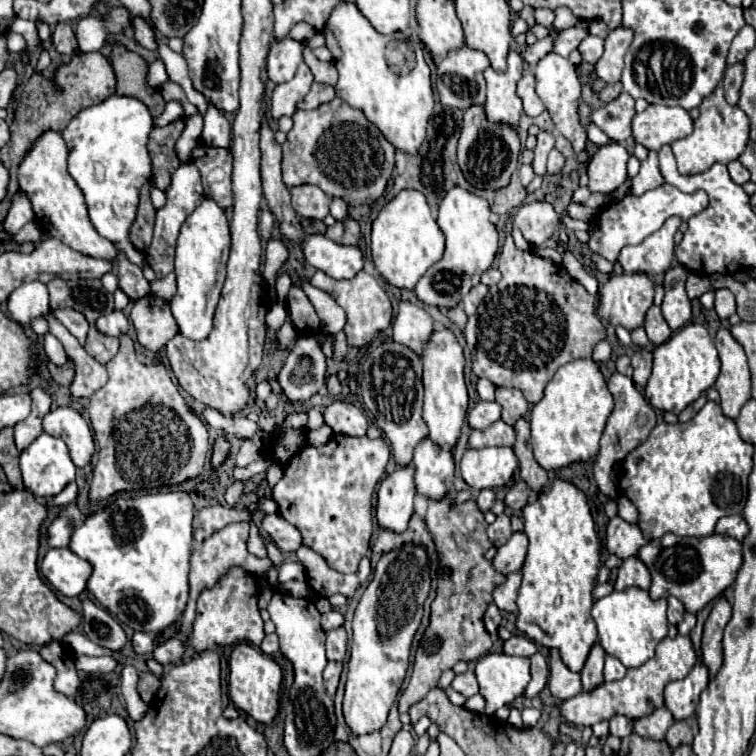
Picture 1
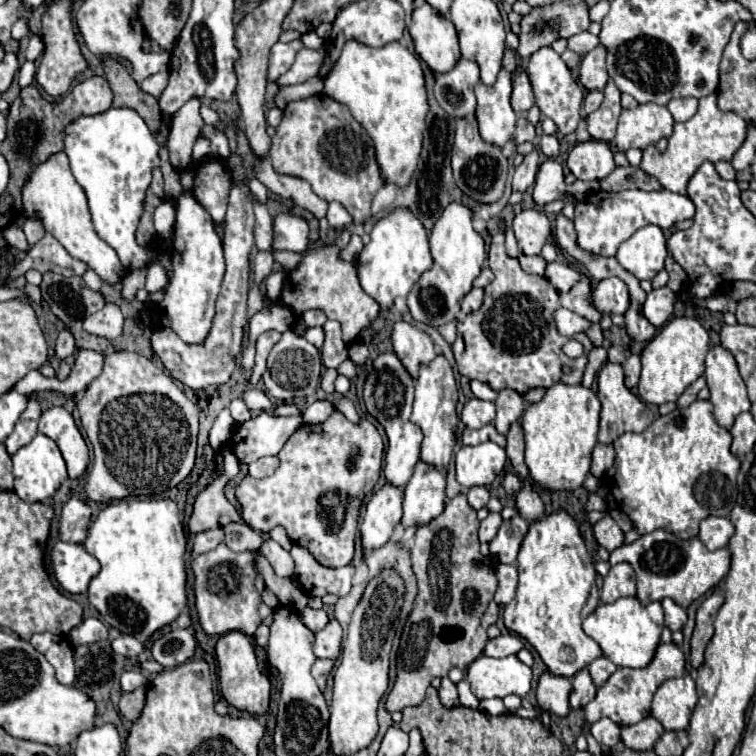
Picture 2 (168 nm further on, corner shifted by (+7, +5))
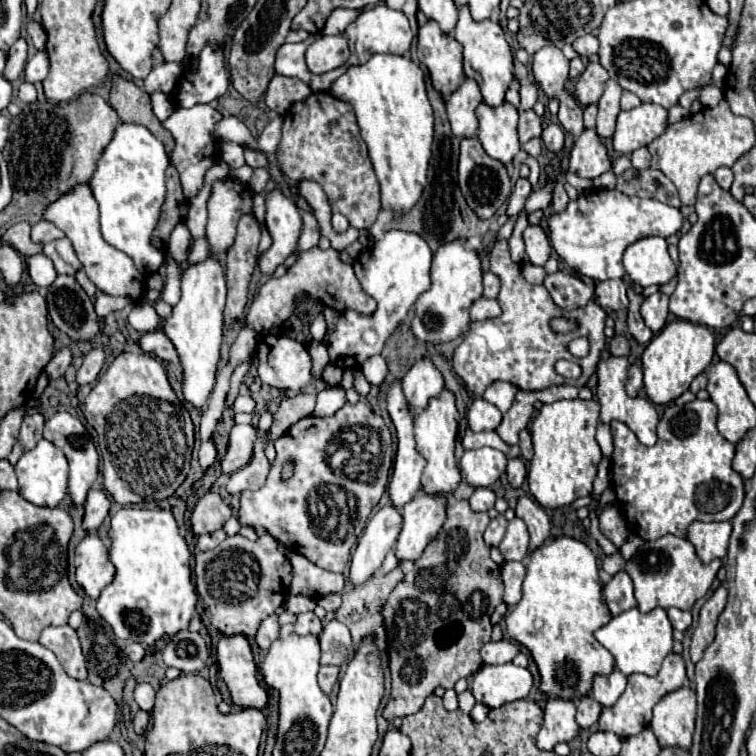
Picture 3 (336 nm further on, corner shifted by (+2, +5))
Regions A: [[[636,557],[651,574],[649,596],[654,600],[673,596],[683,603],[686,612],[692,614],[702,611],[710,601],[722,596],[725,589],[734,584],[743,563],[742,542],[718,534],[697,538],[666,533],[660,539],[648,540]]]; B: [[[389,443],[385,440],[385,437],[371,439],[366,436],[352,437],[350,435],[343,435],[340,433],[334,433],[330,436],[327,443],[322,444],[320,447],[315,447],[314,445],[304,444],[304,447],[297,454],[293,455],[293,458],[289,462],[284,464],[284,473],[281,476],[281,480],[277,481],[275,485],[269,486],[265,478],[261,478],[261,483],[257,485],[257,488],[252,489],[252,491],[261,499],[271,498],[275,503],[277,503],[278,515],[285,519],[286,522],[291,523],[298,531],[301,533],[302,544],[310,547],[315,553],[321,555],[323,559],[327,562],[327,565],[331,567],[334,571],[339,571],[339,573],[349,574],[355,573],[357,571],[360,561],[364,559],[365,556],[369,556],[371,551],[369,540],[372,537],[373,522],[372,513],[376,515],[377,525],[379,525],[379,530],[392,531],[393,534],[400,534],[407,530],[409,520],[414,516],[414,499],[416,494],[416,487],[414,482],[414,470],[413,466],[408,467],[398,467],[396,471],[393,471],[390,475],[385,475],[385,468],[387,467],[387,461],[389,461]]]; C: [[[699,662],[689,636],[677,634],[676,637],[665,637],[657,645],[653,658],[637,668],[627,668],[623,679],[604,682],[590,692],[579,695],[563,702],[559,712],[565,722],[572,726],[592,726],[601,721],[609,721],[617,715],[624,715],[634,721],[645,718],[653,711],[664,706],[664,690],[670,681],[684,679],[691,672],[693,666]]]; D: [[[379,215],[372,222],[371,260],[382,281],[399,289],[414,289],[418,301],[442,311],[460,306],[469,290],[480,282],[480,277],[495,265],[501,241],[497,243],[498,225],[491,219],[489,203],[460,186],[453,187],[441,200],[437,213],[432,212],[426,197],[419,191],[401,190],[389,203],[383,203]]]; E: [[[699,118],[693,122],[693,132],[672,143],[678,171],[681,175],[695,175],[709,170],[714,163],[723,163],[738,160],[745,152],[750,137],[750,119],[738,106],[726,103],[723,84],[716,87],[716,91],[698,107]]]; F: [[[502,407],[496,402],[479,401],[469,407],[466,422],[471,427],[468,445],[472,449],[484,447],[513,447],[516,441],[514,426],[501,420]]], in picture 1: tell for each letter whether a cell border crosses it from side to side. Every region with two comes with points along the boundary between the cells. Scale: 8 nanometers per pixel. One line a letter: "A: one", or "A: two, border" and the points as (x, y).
A: one
B: two, border (385, 475), (377, 484), (374, 492), (373, 512)
C: one
D: two, border (435, 215), (436, 225), (444, 237), (444, 249), (440, 258), (418, 279), (414, 288)
E: one
F: two, border (500, 420), (495, 420), (485, 428), (472, 430)

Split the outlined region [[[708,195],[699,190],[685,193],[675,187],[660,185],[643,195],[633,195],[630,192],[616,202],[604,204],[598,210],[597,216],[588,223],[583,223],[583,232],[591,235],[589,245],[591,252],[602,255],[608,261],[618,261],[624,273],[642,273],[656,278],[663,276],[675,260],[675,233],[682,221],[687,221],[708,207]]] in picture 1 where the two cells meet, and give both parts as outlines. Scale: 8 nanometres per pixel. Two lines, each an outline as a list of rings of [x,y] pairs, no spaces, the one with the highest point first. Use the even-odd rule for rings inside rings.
[[[666,182],[664,185],[652,189],[652,191],[643,193],[643,195],[637,196],[628,192],[623,199],[609,204],[605,203],[597,209],[596,218],[588,223],[583,223],[581,229],[591,235],[589,242],[586,243],[591,252],[602,255],[608,261],[615,262],[623,247],[642,243],[648,235],[659,230],[669,217],[674,216],[688,222],[691,217],[698,215],[708,207],[708,203],[708,195],[705,191],[685,193],[678,187],[668,185]]]
[[[669,217],[665,223],[648,235],[642,243],[625,246],[619,252],[617,261],[624,273],[642,273],[656,278],[663,276],[675,260],[675,233],[680,228],[681,218]]]

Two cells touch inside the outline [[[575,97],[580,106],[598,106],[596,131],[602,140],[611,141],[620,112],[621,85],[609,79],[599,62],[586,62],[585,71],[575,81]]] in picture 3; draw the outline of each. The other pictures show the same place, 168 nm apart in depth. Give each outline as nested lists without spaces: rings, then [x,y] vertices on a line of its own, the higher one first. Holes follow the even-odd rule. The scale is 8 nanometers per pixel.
[[[586,62],[585,71],[575,81],[575,97],[580,106],[587,107],[599,102],[609,79],[607,70],[599,62]]]
[[[608,79],[605,90],[597,102],[596,131],[602,140],[611,141],[615,132],[617,115],[620,112],[621,85],[616,80]]]

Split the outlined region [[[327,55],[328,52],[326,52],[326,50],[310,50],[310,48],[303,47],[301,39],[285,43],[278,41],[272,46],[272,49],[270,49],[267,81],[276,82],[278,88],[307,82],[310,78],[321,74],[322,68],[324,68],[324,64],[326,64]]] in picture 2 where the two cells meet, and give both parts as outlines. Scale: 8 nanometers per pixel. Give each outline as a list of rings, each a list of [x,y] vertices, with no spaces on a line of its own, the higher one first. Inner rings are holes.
[[[301,39],[292,42],[278,41],[269,53],[269,62],[267,67],[267,81],[275,82],[282,74],[288,72],[294,63],[296,53],[303,47]]]
[[[302,47],[296,53],[290,70],[276,79],[275,82],[278,84],[278,88],[302,84],[310,80],[310,78],[314,78],[314,76],[319,76],[324,64],[326,64],[327,55],[326,50],[318,51]]]

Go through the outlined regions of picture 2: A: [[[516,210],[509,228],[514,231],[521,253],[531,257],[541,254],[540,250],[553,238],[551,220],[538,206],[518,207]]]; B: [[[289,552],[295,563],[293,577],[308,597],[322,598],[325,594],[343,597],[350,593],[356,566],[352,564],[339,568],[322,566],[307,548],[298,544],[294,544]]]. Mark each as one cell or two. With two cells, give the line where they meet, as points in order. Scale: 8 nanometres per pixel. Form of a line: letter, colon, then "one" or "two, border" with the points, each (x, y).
A: one
B: one

